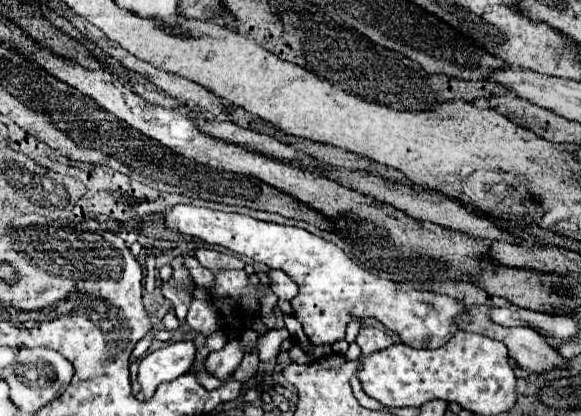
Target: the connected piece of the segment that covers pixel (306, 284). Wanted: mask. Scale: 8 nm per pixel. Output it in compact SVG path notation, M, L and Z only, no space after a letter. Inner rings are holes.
M184 204L168 208L164 212L164 224L174 232L196 236L208 244L224 246L234 254L262 262L268 268L280 268L292 276L300 286L296 298L292 300L294 316L302 322L304 332L314 346L342 340L350 316L360 320L370 316L378 318L388 330L398 334L400 340L412 348L440 348L458 330L452 318L464 310L464 304L444 294L412 290L404 282L378 278L376 274L370 274L352 262L342 248L326 242L320 236L314 236L308 230L264 222L236 212L218 212Z

